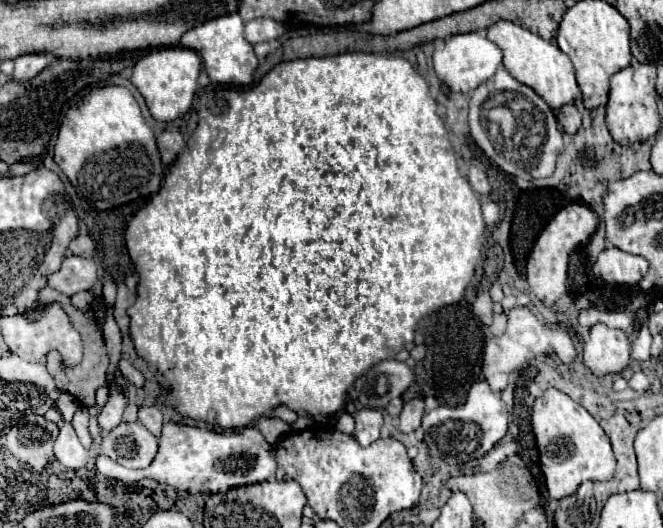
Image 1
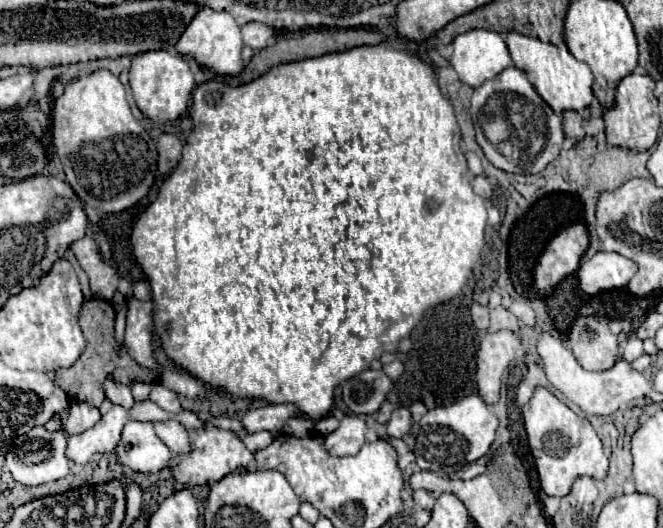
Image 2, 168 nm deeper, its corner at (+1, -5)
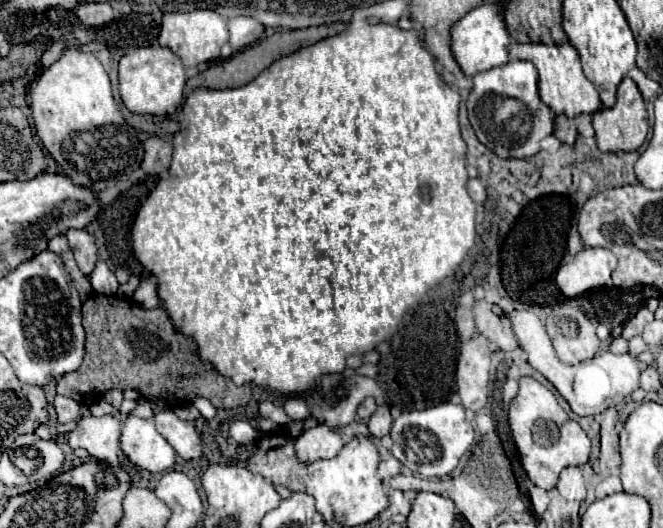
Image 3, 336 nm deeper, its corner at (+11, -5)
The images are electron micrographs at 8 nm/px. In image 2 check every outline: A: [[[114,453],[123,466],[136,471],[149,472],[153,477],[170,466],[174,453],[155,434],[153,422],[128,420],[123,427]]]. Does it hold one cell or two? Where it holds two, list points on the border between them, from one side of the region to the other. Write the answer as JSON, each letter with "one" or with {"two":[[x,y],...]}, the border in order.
{"A":"one"}

